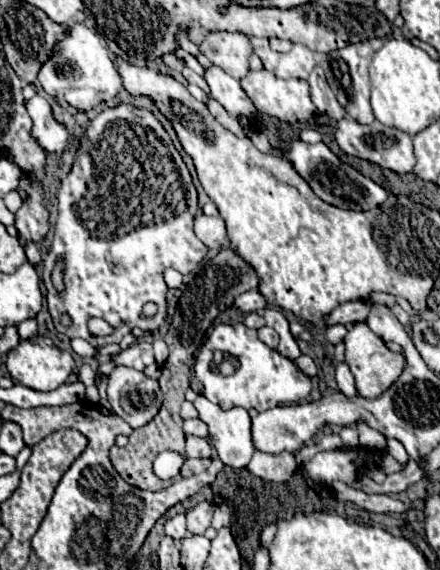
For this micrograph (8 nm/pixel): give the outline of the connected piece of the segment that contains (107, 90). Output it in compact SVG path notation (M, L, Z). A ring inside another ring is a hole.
M84 25L68 27L66 37L60 41L60 45L56 45L56 57L44 63L38 81L48 95L64 99L82 113L118 97L122 89L122 81L120 75L116 73L116 67L112 65L108 47L100 41L100 37L94 31L90 31Z

